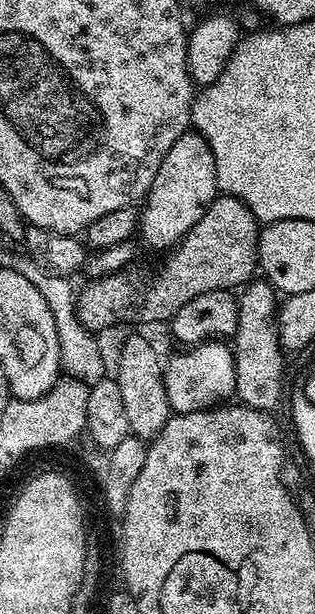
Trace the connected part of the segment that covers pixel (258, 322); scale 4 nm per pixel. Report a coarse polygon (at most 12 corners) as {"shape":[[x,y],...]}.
{"shape":[[250,282],[237,301],[236,398],[269,413],[287,355],[278,292]]}

